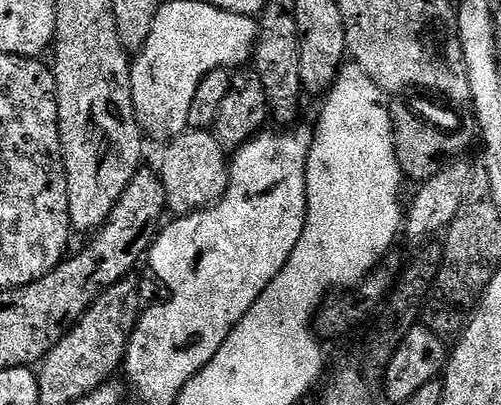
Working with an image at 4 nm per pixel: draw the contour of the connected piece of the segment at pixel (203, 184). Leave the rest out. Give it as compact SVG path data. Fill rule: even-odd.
M188 130L166 145L161 175L167 191L167 207L175 214L190 214L214 205L227 193L229 156L210 131Z

